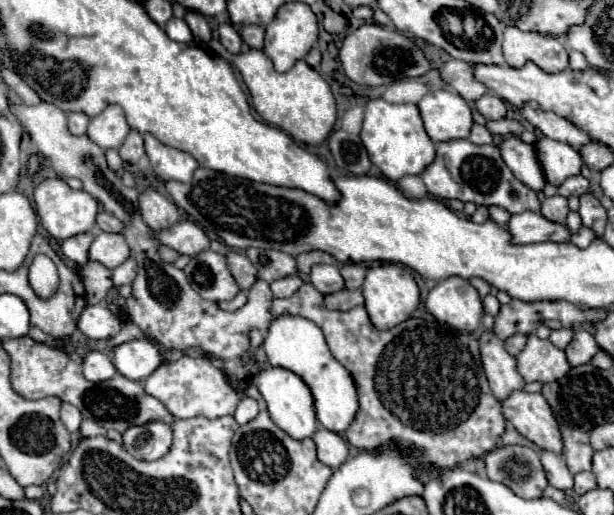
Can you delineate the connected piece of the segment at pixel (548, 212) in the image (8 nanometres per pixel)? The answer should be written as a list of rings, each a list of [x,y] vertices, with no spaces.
[[[552,196],[542,202],[542,216],[556,224],[566,224],[568,200],[564,196]]]

